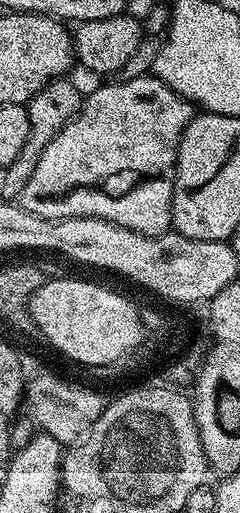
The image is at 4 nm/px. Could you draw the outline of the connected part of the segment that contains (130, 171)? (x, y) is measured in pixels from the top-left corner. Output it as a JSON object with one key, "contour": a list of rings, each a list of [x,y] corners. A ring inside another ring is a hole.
{"contour":[[[146,74],[130,80],[118,79],[117,84],[105,84],[97,88],[93,93],[84,97],[81,110],[70,124],[63,126],[59,134],[43,150],[27,186],[19,197],[21,207],[26,208],[31,214],[42,216],[48,220],[76,220],[83,216],[94,216],[100,220],[110,220],[124,228],[135,230],[144,236],[164,236],[170,231],[173,223],[173,179],[177,173],[177,147],[181,141],[183,130],[191,122],[195,115],[194,105],[183,99],[175,90],[171,90],[155,75]]]}

